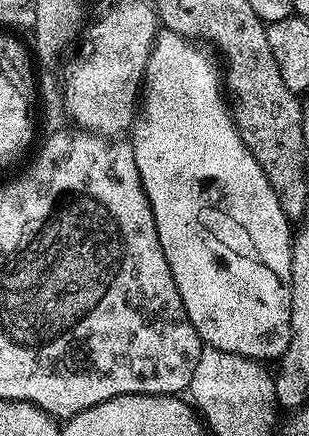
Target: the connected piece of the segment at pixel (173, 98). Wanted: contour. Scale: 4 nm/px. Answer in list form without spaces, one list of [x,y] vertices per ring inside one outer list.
[[[159,31],[154,38],[154,49],[146,63],[144,77],[144,95],[140,100],[140,111],[132,125],[128,143],[134,148],[136,170],[140,170],[142,185],[146,191],[148,202],[152,206],[152,214],[156,218],[156,234],[160,238],[160,250],[164,250],[164,258],[168,258],[168,266],[172,270],[172,278],[176,278],[176,290],[180,290],[180,302],[184,302],[184,310],[202,340],[203,345],[221,352],[231,352],[259,362],[277,361],[288,350],[288,342],[292,334],[292,222],[284,214],[278,201],[276,190],[272,190],[272,182],[264,174],[260,162],[252,154],[244,142],[235,123],[231,105],[222,97],[224,94],[224,76],[218,73],[214,60],[189,36],[180,33]]]

